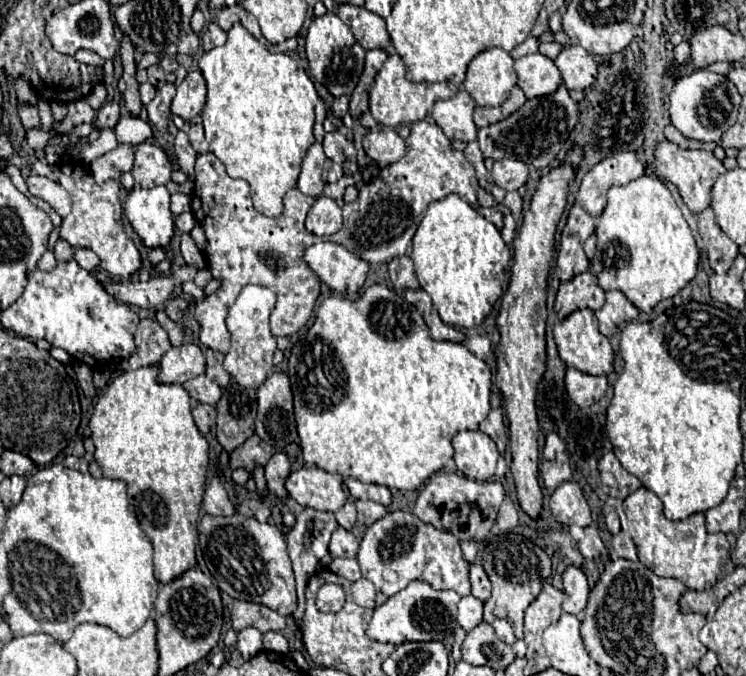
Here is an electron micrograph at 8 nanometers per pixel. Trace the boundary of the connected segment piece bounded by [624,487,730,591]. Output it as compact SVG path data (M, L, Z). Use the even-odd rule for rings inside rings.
M646 487L636 489L624 499L624 511L630 521L630 537L636 543L638 559L658 577L680 579L688 589L704 591L710 589L726 561L730 559L730 543L724 533L708 533L704 523L704 513L694 513L682 521L668 521L662 513L660 499Z

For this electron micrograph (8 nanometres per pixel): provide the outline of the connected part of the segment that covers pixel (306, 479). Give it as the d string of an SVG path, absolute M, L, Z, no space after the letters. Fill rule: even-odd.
M318 467L298 469L286 477L288 495L298 501L302 507L312 507L320 511L338 511L348 493L344 491L342 479L338 475L326 473Z

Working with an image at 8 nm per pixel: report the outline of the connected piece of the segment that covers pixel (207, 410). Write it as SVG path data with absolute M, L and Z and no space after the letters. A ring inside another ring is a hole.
M196 405L192 409L192 415L194 415L194 421L196 421L200 433L204 433L204 435L216 423L216 409L212 405Z

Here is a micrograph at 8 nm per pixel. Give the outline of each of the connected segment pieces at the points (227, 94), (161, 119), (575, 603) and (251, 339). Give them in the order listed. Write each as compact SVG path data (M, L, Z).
M240 23L228 31L228 41L222 47L206 51L198 67L208 85L206 105L202 109L202 123L210 151L224 163L230 177L238 177L250 183L250 197L254 207L266 217L280 217L282 197L288 189L296 187L300 165L306 149L314 143L314 103L318 93L304 67L286 53L272 53L264 43L250 35Z
M166 83L162 87L158 87L156 91L156 97L146 105L148 109L148 117L150 117L150 123L156 131L166 131L168 129L168 119L170 119L170 103L172 103L172 97L176 93L176 85L174 83Z
M568 567L564 571L564 575L562 575L562 581L564 581L564 593L566 593L566 597L564 597L562 605L560 605L560 609L562 609L562 613L578 615L586 607L588 593L590 593L586 575L578 567Z
M246 285L236 303L228 311L228 331L232 337L230 351L224 359L224 369L236 379L238 385L258 389L266 377L275 371L273 355L276 351L276 337L270 333L270 313L276 305L276 295L262 285Z

